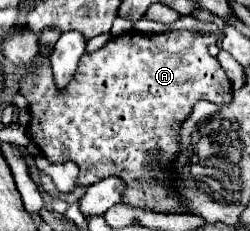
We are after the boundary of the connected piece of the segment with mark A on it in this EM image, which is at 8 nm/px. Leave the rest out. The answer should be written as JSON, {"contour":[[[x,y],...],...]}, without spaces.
{"contour":[[[44,28],[42,36],[38,38],[38,46],[46,52],[38,54],[34,68],[30,68],[28,76],[20,80],[20,94],[28,100],[30,114],[30,122],[26,126],[28,138],[40,148],[40,152],[44,152],[48,162],[78,164],[80,174],[76,178],[76,186],[92,186],[108,176],[118,176],[124,180],[126,186],[126,190],[122,192],[124,204],[154,212],[184,214],[186,210],[180,206],[182,196],[172,190],[162,190],[168,182],[168,174],[164,172],[170,168],[170,164],[178,158],[182,150],[178,144],[178,126],[184,124],[186,116],[190,116],[194,104],[198,100],[230,104],[232,100],[232,84],[224,68],[208,52],[208,46],[216,42],[216,36],[202,36],[188,30],[166,30],[160,34],[146,36],[138,30],[130,30],[122,36],[110,38],[96,52],[84,54],[78,64],[78,70],[74,72],[74,78],[66,88],[62,88],[62,92],[58,92],[58,86],[54,84],[50,68],[50,50],[54,48],[58,38],[58,28]]]}

